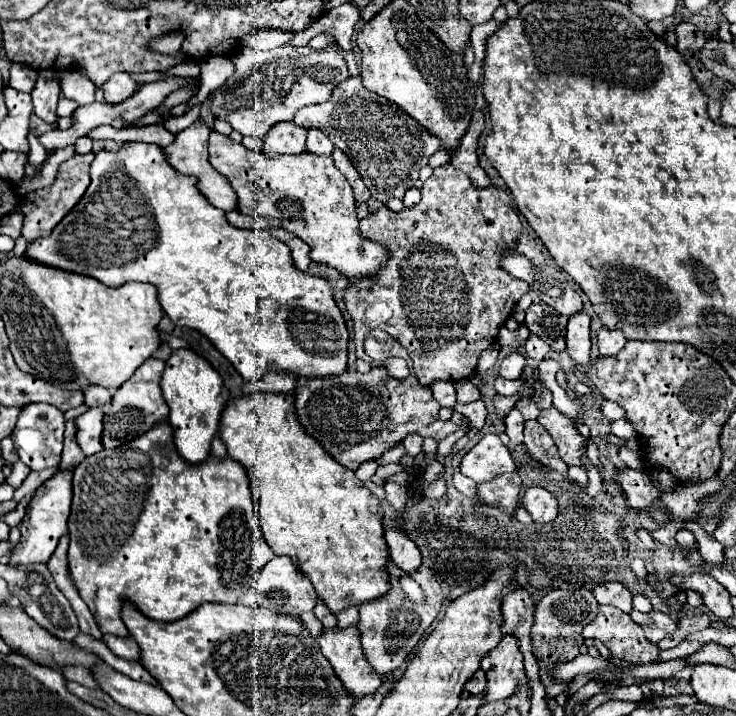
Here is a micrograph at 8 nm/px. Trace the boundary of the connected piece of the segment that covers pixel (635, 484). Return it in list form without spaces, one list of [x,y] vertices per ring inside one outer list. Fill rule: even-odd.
[[[625,470],[615,478],[615,482],[627,494],[629,506],[633,506],[637,510],[651,506],[651,488],[655,488],[655,486],[651,484],[649,476],[643,470]]]

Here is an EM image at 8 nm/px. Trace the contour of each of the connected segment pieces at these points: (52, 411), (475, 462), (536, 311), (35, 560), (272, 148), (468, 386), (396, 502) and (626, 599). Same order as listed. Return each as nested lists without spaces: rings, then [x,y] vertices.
[[[29,404],[21,410],[17,426],[13,430],[13,442],[19,454],[19,460],[27,464],[31,470],[47,470],[57,468],[61,462],[61,450],[63,450],[63,430],[65,430],[65,418],[63,412],[57,410],[51,404]]]
[[[485,434],[483,440],[475,444],[461,460],[461,474],[473,478],[477,484],[489,482],[495,476],[513,470],[515,462],[511,458],[511,452],[495,434]]]
[[[533,302],[525,316],[525,326],[543,338],[555,352],[565,350],[565,324],[567,318],[549,308],[545,302]]]
[[[57,470],[53,478],[49,478],[37,492],[33,494],[33,500],[29,502],[25,520],[21,522],[21,540],[11,552],[9,564],[21,566],[21,564],[39,564],[47,562],[63,534],[67,534],[67,518],[71,512],[71,500],[73,500],[73,470]]]
[[[295,122],[275,124],[265,136],[263,152],[267,156],[299,154],[305,150],[305,138],[307,138],[307,130],[299,128]]]
[[[471,380],[457,382],[455,390],[457,390],[457,402],[461,402],[461,404],[469,404],[469,402],[479,400],[479,388]]]
[[[387,482],[385,484],[385,498],[393,504],[393,508],[397,508],[397,510],[403,510],[405,508],[405,504],[407,504],[407,488],[403,488],[403,486],[399,486],[399,484],[395,484],[395,482]]]
[[[603,582],[593,588],[599,604],[615,606],[623,612],[631,612],[631,592],[621,582]]]

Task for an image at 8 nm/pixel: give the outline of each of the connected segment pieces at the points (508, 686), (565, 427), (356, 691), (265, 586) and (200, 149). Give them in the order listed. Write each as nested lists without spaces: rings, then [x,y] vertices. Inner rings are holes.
[[[503,636],[501,644],[481,660],[481,670],[487,674],[485,700],[507,698],[515,692],[517,684],[527,682],[523,654],[513,636]]]
[[[557,408],[541,410],[537,422],[551,434],[559,448],[559,456],[565,464],[581,466],[583,468],[583,456],[587,454],[587,446],[591,444],[591,436],[581,436],[575,430],[573,418],[561,414]]]
[[[357,626],[345,630],[339,628],[325,630],[323,636],[319,638],[319,646],[321,652],[327,656],[327,660],[331,662],[345,692],[353,700],[361,700],[361,696],[375,692],[383,684],[383,680],[365,662]]]
[[[275,556],[269,564],[265,564],[265,568],[259,572],[255,586],[251,588],[251,592],[247,592],[243,596],[243,604],[247,606],[265,606],[277,614],[303,614],[315,608],[317,604],[317,594],[313,584],[297,570],[297,566],[287,558],[287,556]]]
[[[195,120],[189,128],[181,130],[179,134],[176,134],[174,142],[171,142],[169,146],[163,148],[165,152],[165,158],[167,162],[181,174],[189,174],[189,176],[195,176],[197,178],[197,188],[201,190],[201,194],[205,198],[211,198],[211,204],[221,208],[221,210],[235,210],[237,204],[235,204],[235,192],[233,188],[229,188],[229,180],[225,180],[225,176],[221,176],[211,164],[209,164],[208,155],[208,138],[211,134],[211,128],[203,122],[203,120]]]

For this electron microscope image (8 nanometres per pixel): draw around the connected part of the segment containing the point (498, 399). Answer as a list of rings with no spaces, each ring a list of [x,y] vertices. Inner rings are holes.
[[[495,394],[495,398],[493,398],[493,408],[495,408],[495,414],[497,414],[497,418],[499,418],[499,420],[505,420],[505,416],[513,410],[513,406],[515,406],[517,398],[519,398],[519,396],[505,398],[505,396]]]

